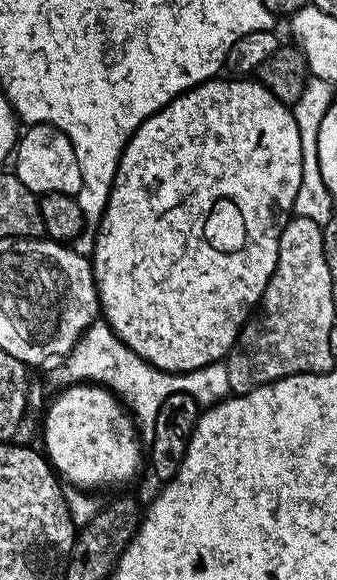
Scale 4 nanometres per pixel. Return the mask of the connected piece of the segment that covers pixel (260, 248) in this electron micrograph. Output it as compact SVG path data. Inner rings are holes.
M213 79L195 85L193 89L175 97L166 107L150 115L134 131L120 156L120 165L112 175L112 190L96 229L96 248L90 258L96 274L96 290L100 293L100 313L109 327L146 363L167 373L189 373L207 365L223 362L232 344L238 339L240 329L252 316L260 296L270 283L270 275L278 263L278 239L284 224L293 216L295 196L303 177L302 143L293 110L281 103L265 85L255 79Z

